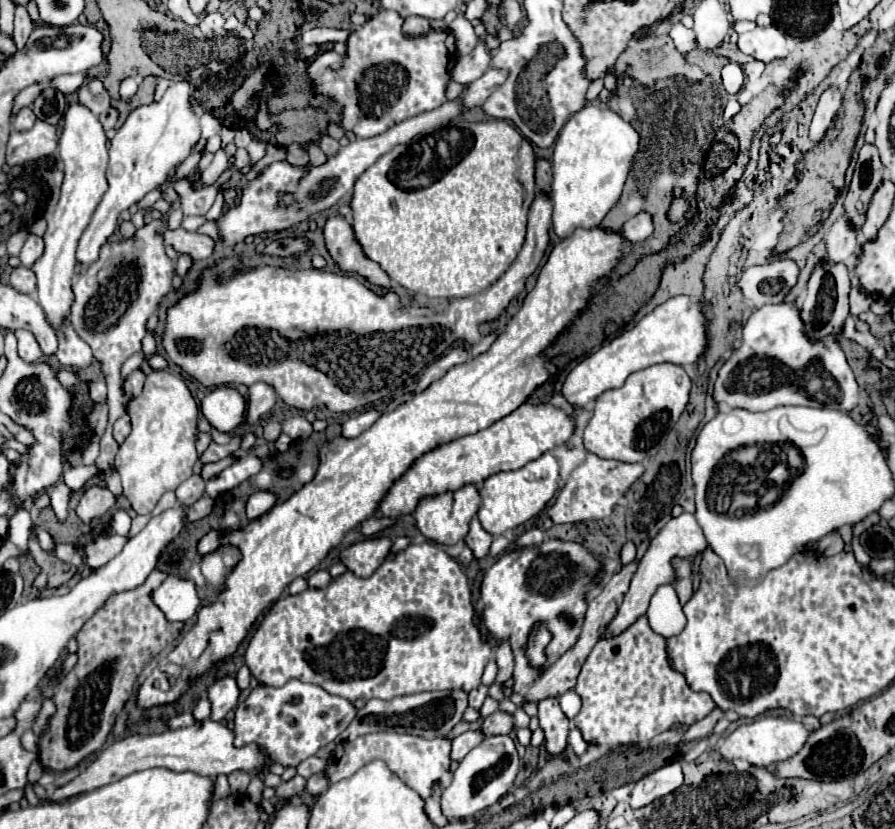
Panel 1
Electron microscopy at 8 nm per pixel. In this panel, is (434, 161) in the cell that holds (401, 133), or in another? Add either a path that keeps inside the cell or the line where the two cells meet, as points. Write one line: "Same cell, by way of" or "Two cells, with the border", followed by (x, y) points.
Two cells, with the border (364, 173), (378, 161), (380, 156), (392, 151), (393, 147), (407, 144), (419, 135), (427, 135), (431, 131), (440, 129), (452, 118), (462, 116)

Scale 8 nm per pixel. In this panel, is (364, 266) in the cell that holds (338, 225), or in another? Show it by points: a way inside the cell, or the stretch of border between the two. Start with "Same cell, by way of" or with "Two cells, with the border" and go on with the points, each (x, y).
Same cell, by way of (347, 248)

